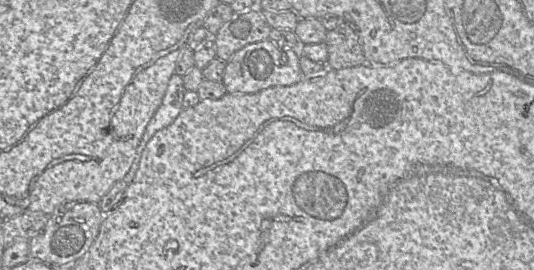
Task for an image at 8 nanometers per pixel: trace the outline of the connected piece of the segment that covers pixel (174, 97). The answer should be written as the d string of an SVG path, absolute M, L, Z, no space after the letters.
M174 73L169 80L162 102L150 119L138 146L139 159L142 150L152 136L159 130L169 126L184 110L182 101L185 92L183 78Z

